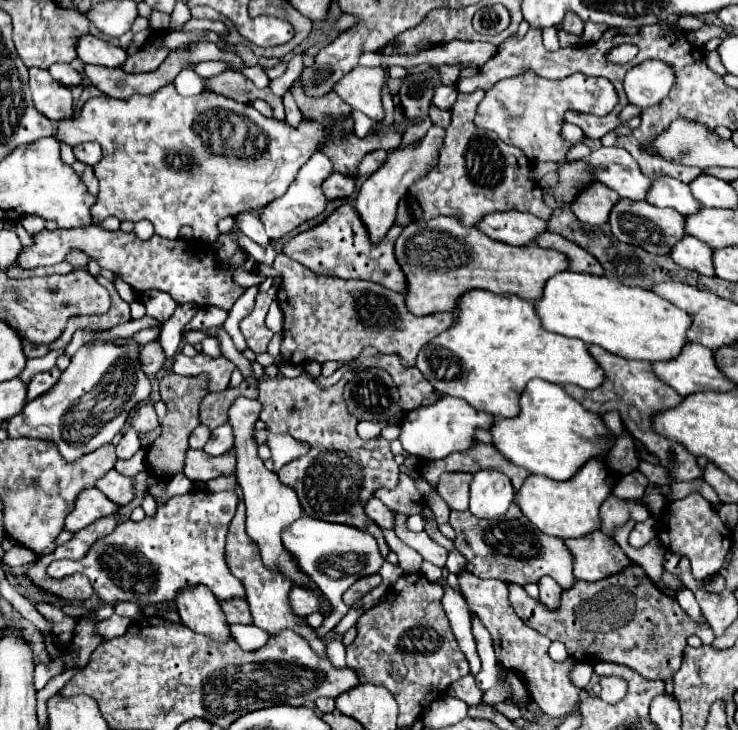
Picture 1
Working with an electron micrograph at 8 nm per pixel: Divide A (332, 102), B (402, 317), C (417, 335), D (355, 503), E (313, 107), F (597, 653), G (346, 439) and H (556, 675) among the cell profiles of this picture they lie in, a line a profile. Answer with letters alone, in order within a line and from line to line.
A E
B C
D G
F
H

